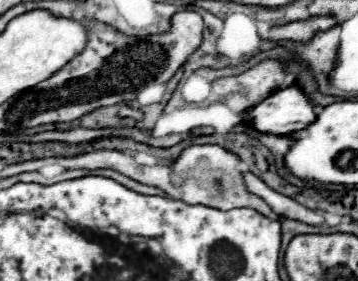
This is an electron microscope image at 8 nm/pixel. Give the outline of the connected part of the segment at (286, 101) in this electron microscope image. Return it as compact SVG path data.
M285 87L247 111L247 125L267 135L289 135L315 119L313 105L299 87Z

